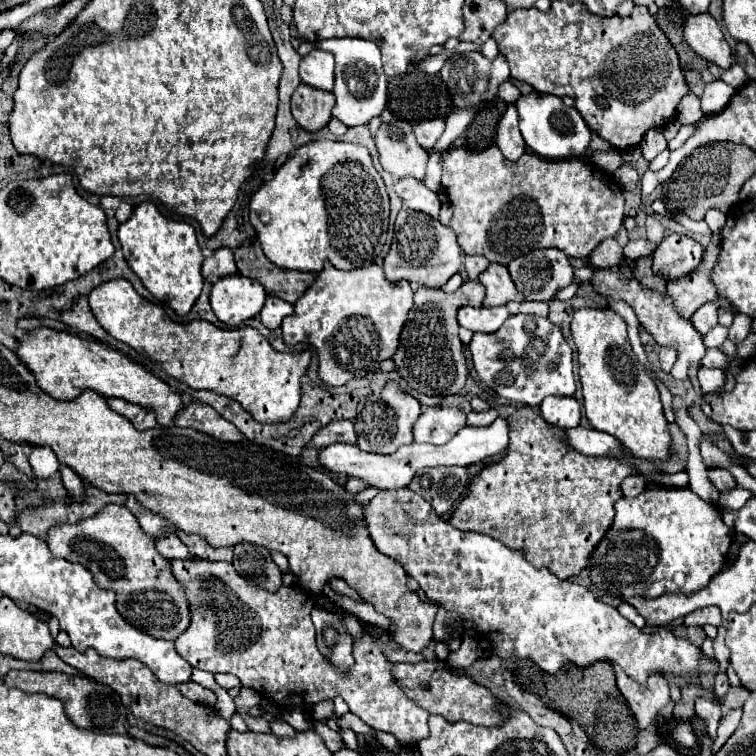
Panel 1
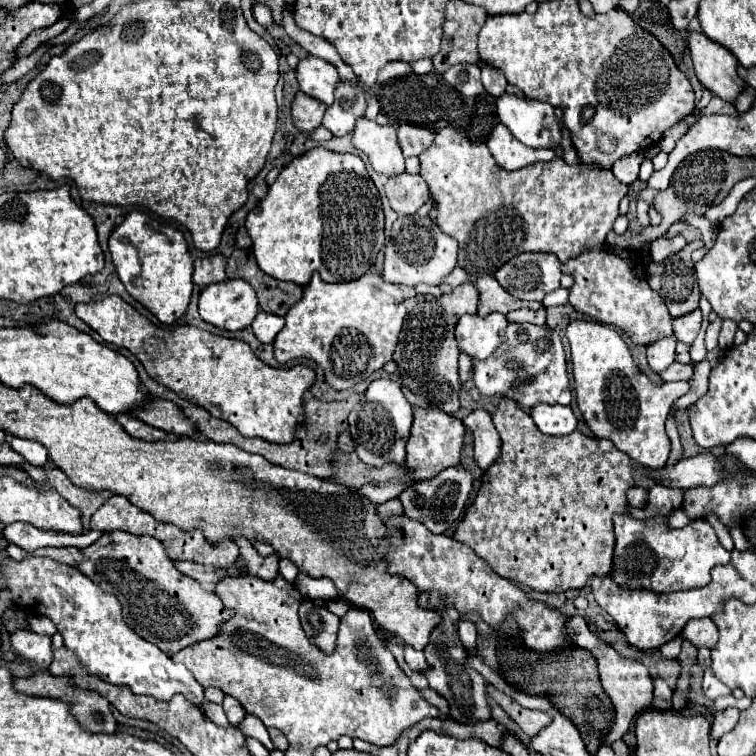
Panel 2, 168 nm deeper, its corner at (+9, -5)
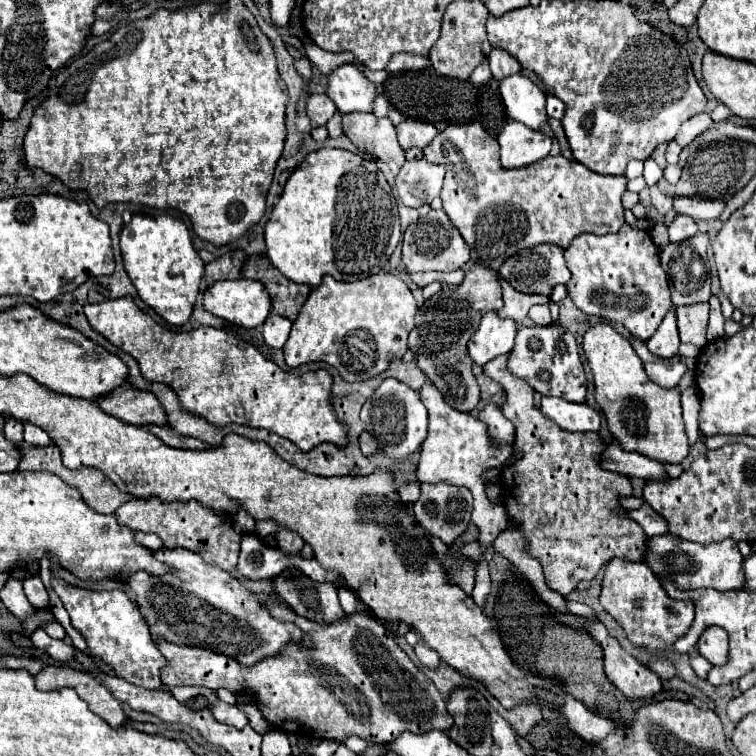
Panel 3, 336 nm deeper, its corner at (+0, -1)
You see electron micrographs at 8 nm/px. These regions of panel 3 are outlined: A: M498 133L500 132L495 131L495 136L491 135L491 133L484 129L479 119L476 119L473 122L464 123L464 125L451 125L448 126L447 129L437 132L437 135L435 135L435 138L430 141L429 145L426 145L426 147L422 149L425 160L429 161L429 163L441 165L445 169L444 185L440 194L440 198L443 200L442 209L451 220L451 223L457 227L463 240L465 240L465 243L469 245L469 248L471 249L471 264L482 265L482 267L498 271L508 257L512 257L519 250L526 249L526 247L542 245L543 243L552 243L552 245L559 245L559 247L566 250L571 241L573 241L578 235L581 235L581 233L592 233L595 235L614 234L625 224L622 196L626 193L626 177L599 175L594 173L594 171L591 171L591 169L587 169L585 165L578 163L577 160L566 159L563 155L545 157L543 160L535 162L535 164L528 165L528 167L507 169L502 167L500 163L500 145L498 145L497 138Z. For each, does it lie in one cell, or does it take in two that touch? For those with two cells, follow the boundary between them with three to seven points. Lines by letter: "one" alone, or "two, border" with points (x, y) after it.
A: one

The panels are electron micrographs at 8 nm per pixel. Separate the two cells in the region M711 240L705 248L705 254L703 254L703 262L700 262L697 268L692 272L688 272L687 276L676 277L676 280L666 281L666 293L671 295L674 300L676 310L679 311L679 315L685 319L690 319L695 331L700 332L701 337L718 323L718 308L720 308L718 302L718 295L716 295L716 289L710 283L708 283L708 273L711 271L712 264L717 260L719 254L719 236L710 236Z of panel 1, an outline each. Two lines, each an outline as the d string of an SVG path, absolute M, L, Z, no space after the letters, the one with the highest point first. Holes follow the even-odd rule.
M710 236L711 240L705 248L703 262L688 272L687 276L676 277L666 281L666 293L674 300L676 310L685 319L690 319L698 308L707 302L718 301L716 289L708 283L708 273L719 254L719 236Z
M718 301L707 302L691 316L690 322L695 331L700 332L701 337L718 323L718 308L720 308Z

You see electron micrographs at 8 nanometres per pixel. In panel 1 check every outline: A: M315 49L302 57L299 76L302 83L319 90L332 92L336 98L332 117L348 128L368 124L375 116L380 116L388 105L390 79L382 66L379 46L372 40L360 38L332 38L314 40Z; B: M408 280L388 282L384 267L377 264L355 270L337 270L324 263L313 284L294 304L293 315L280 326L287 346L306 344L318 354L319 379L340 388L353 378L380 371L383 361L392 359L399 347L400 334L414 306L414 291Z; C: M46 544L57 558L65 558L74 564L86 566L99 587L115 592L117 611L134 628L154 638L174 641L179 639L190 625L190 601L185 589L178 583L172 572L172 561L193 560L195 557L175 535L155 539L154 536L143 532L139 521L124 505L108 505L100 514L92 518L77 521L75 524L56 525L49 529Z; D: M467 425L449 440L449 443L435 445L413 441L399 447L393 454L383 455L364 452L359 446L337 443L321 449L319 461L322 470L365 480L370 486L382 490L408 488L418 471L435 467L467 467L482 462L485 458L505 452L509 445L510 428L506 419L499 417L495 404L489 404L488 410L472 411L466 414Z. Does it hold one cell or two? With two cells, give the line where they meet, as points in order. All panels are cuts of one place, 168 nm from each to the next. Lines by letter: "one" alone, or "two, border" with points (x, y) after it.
A: two, border (315, 47), (332, 53), (335, 74), (332, 91)
B: one
C: two, border (156, 539), (155, 547), (171, 561)
D: two, border (498, 416), (489, 426), (467, 425)

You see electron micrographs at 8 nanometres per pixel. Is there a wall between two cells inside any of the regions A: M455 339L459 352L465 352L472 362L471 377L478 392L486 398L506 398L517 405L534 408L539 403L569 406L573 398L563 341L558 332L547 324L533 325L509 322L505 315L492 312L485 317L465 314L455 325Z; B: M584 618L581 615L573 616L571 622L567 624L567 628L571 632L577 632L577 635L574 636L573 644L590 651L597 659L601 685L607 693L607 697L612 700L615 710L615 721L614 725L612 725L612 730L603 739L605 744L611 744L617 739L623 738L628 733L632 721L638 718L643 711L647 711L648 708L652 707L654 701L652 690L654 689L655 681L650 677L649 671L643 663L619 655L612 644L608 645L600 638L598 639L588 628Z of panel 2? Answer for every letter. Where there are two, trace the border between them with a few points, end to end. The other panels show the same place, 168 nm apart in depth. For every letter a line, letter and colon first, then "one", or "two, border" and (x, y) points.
A: two, border (508, 321), (500, 333), (500, 343), (497, 347), (485, 359), (471, 360)
B: one

